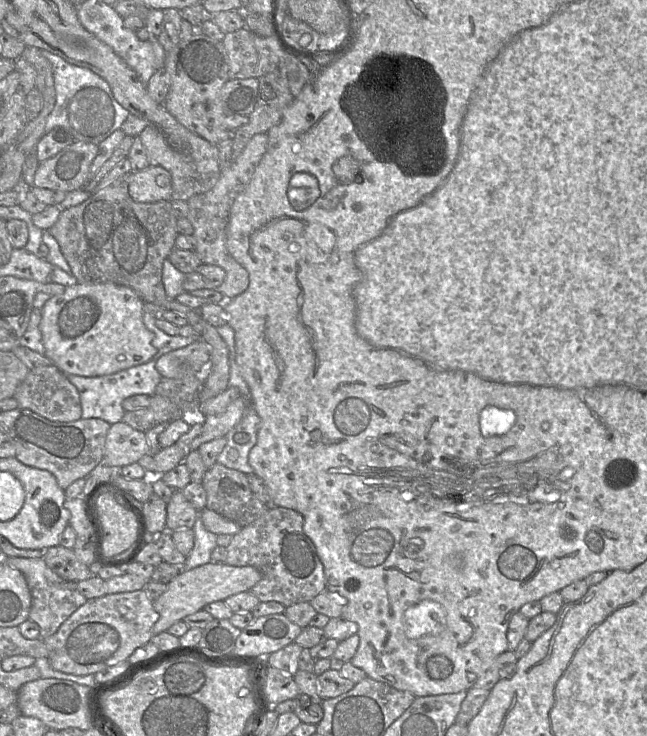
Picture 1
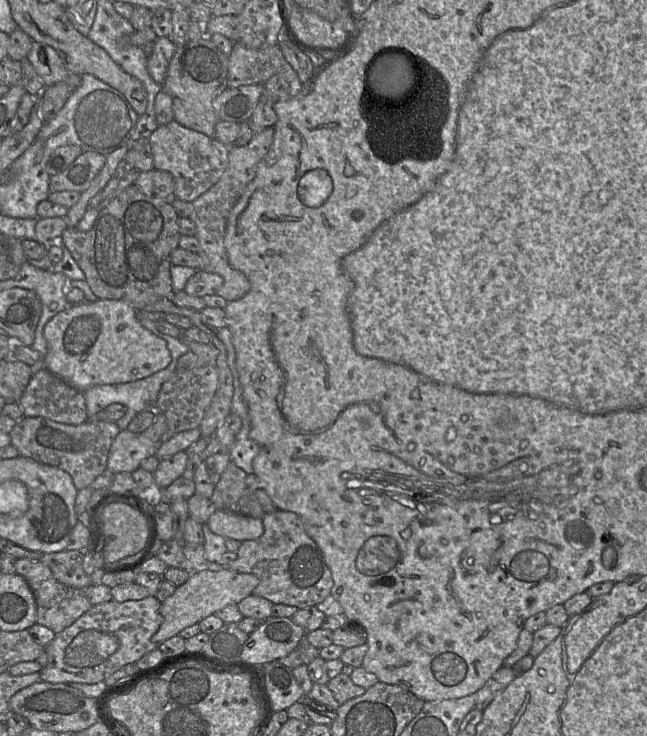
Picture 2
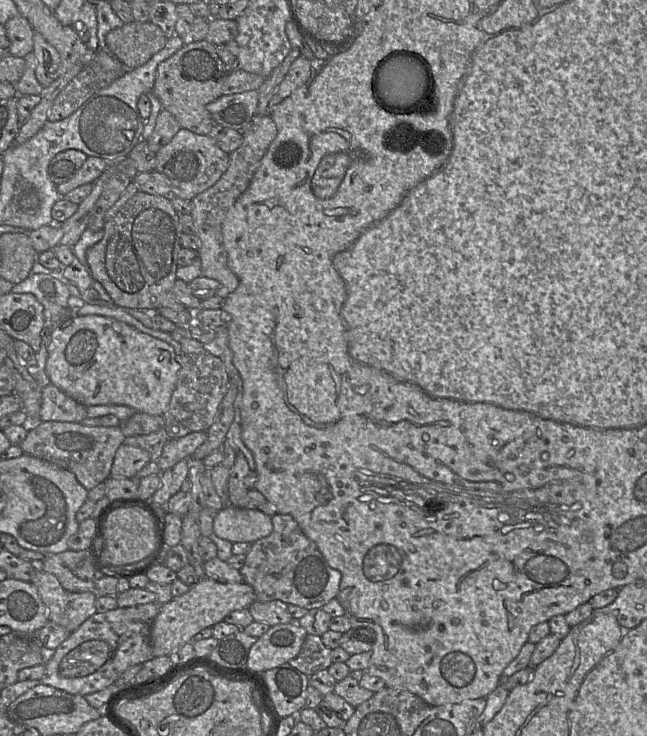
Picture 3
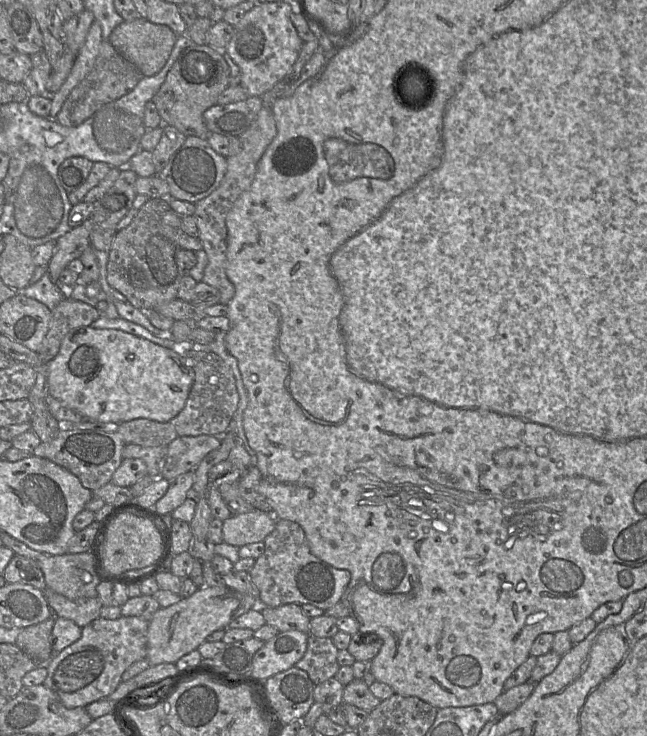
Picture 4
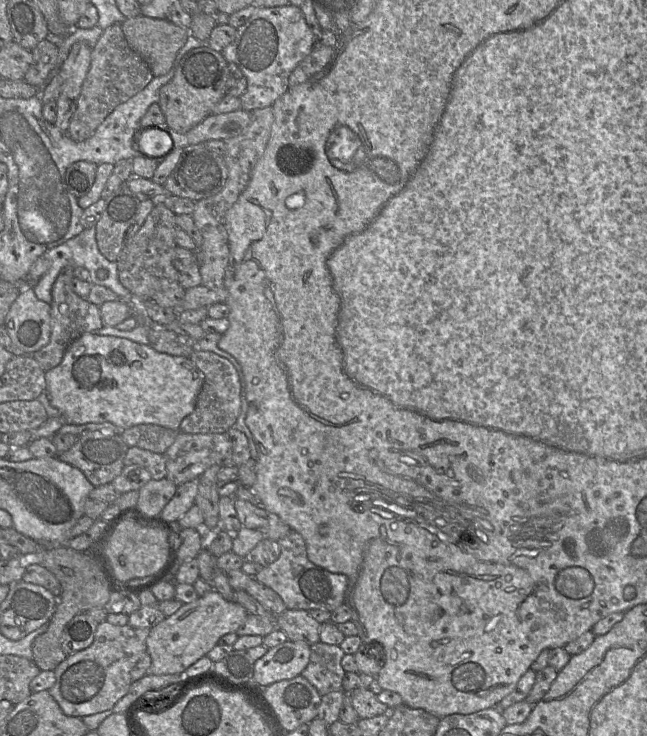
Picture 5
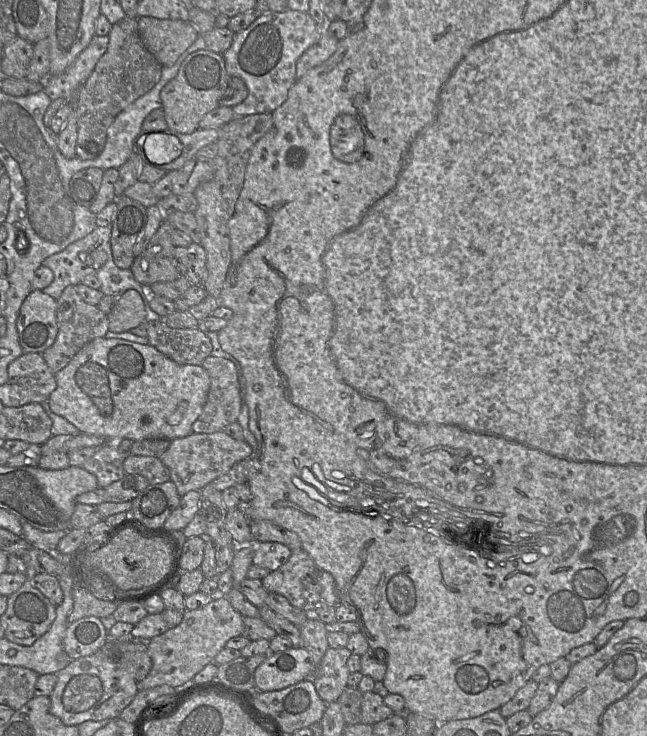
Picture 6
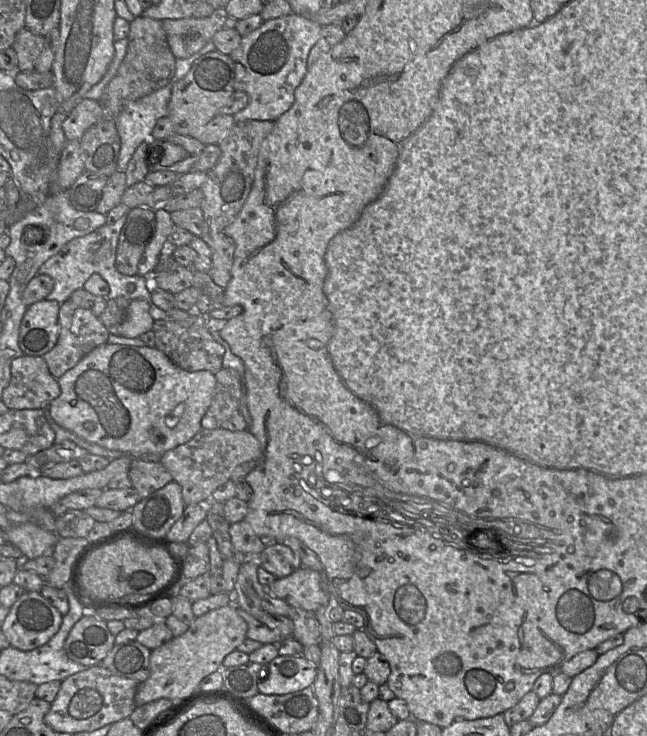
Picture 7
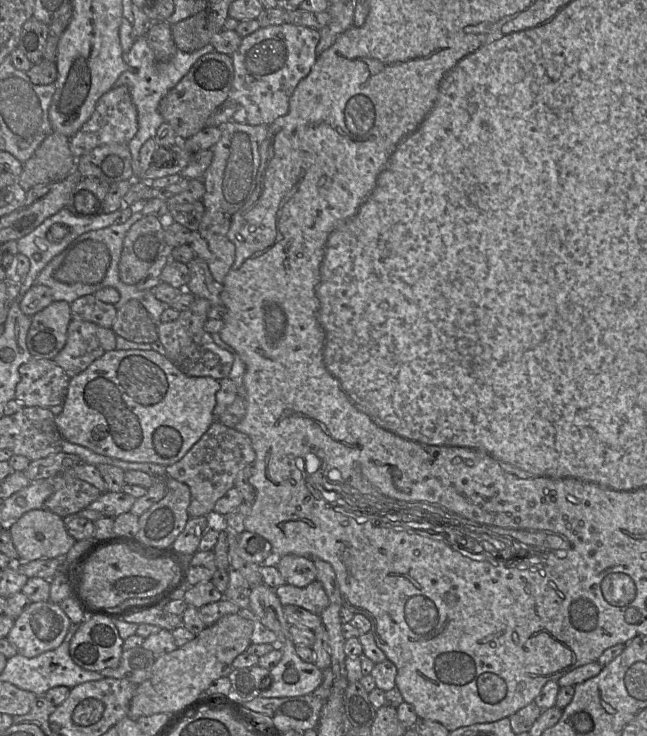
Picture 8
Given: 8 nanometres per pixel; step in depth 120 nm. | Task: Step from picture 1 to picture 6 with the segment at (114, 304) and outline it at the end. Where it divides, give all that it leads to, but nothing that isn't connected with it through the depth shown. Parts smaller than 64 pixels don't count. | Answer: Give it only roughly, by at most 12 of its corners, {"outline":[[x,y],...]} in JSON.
{"outline":[[92,340],[54,376],[52,413],[107,442],[192,433],[202,366]]}

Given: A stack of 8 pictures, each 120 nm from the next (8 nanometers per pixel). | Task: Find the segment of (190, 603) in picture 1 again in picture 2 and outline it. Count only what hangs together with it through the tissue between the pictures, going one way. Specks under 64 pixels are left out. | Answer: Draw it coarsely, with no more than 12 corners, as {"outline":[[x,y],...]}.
{"outline":[[224,567],[191,572],[161,603],[159,645],[259,584]]}

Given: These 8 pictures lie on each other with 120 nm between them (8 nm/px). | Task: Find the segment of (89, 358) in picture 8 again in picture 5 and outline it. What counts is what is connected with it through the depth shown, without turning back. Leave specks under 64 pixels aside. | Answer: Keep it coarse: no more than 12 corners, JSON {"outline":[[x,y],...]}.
{"outline":[[75,268],[52,288],[49,343],[33,353],[47,372],[68,346],[103,325],[97,305],[71,289]]}

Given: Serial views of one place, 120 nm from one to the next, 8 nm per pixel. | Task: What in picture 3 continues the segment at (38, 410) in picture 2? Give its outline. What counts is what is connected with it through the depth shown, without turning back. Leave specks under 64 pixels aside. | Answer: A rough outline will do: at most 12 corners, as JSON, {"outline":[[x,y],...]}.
{"outline":[[53,384],[41,392],[41,421],[81,423],[87,407]]}

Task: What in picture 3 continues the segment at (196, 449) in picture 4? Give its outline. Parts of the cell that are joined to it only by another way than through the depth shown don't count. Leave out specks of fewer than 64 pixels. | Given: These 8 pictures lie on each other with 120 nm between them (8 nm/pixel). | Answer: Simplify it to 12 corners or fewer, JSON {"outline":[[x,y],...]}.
{"outline":[[207,432],[170,439],[157,461],[165,471],[193,453]]}

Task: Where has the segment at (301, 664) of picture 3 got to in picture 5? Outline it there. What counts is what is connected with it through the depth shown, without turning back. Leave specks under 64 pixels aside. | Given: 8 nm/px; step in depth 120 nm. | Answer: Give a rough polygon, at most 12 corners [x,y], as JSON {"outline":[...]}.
{"outline":[[311,645],[302,671],[321,696],[342,689],[345,652]]}

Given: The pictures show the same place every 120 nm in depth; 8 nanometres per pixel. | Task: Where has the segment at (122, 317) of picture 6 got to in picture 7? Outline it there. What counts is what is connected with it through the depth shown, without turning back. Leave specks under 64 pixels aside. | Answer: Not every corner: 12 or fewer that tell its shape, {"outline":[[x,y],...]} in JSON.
{"outline":[[132,299],[117,336],[138,338],[152,331],[150,304]]}

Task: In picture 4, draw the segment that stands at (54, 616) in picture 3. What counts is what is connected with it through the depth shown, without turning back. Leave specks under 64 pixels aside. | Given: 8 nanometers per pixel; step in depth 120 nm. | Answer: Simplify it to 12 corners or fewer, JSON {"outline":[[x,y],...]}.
{"outline":[[43,592],[56,618],[83,628],[100,617],[97,597],[70,600]]}

